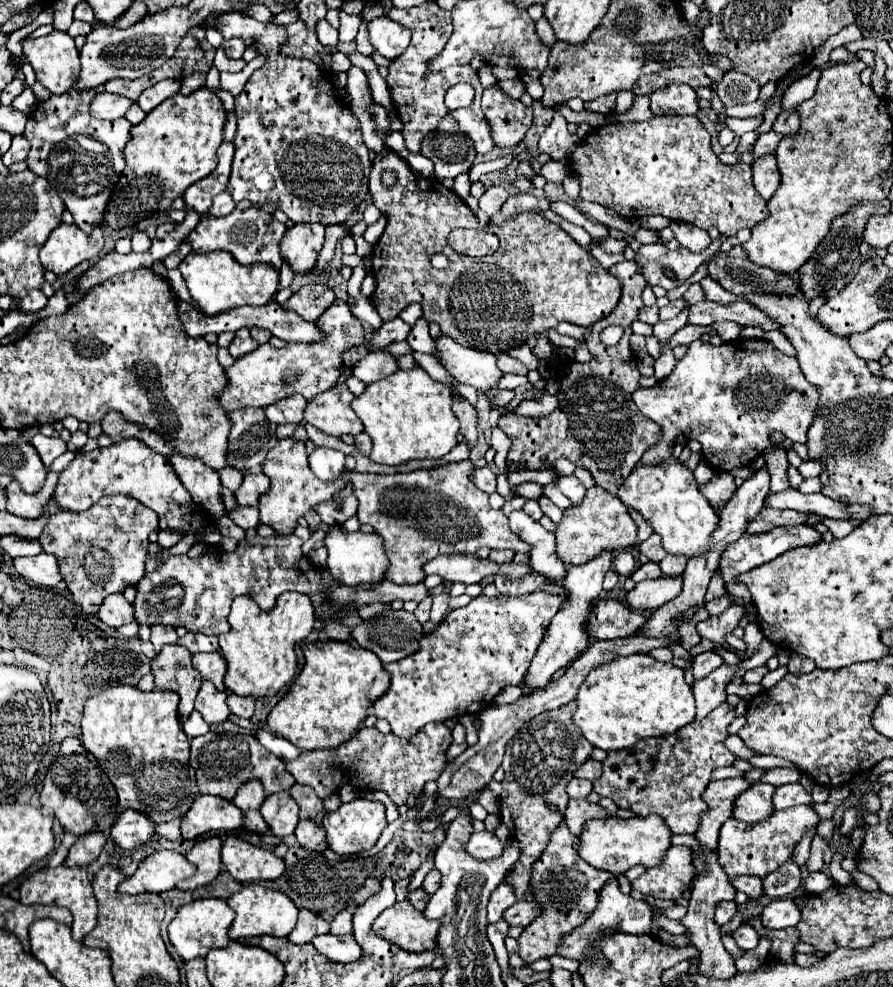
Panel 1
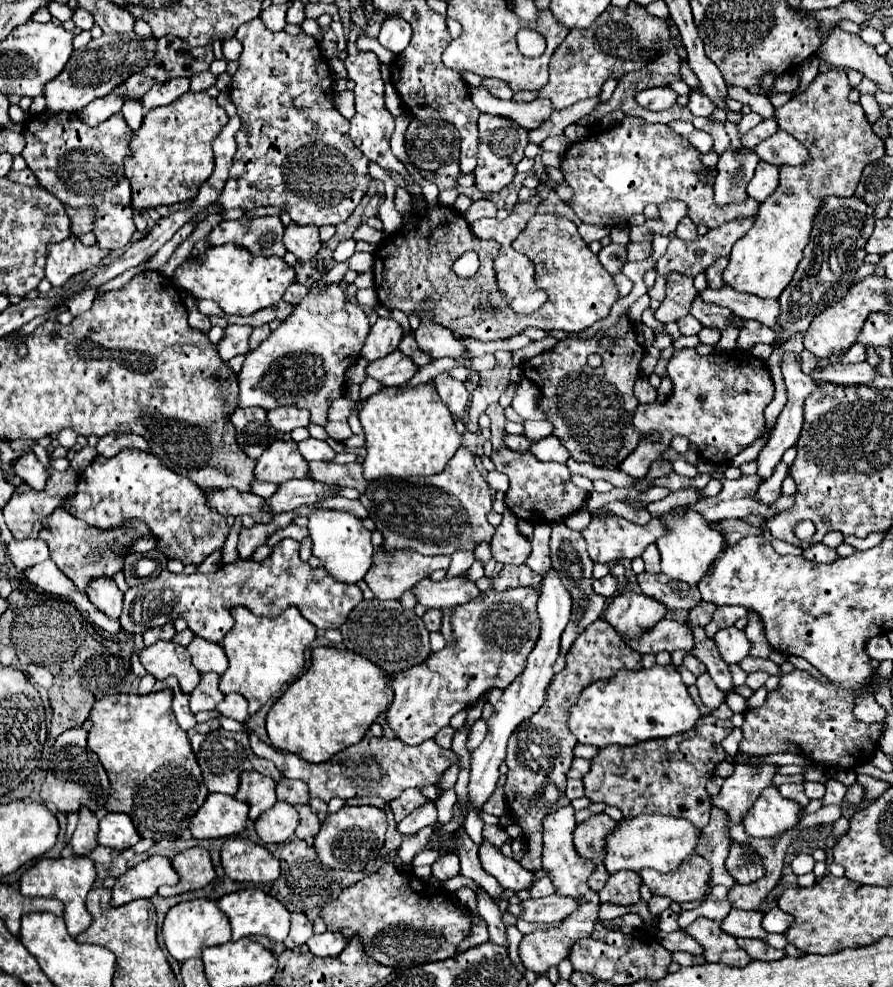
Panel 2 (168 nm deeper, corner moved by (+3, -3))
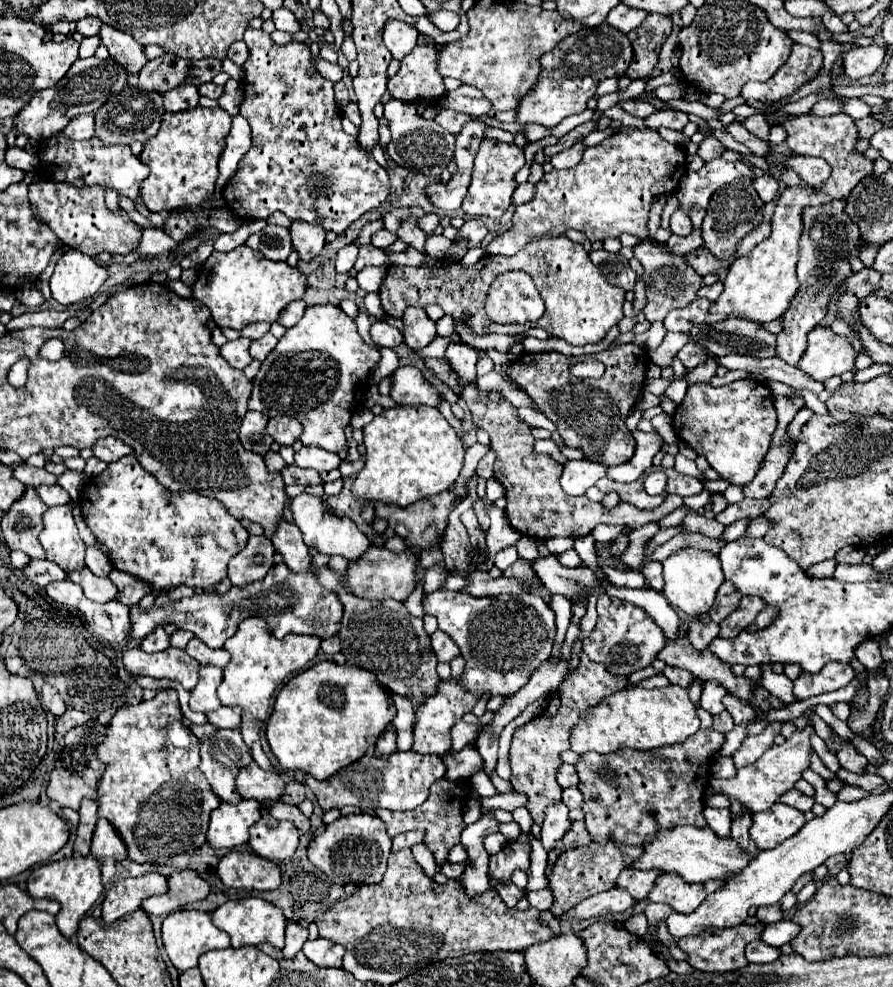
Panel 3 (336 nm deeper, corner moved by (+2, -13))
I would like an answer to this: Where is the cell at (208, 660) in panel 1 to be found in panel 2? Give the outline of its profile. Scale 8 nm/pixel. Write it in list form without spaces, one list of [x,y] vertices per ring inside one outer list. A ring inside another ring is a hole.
[[[194,637],[192,645],[188,645],[188,651],[192,655],[192,665],[200,673],[218,673],[222,675],[228,669],[228,659],[224,649],[218,643]]]

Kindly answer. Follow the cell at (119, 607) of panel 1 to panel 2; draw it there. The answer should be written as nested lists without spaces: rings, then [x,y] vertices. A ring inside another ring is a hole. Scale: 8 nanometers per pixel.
[[[92,581],[88,587],[88,599],[108,619],[118,619],[122,613],[122,593],[112,581]]]

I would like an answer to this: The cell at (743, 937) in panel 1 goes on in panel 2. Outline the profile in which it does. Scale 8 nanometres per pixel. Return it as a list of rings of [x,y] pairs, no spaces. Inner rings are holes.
[[[738,939],[738,945],[752,957],[752,959],[760,959],[760,961],[774,961],[774,959],[782,959],[786,957],[786,951],[778,951],[778,949],[770,949],[764,941],[760,939]]]

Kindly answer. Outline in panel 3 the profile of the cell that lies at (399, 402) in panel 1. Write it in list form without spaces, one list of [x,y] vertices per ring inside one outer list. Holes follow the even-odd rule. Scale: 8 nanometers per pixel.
[[[391,407],[365,429],[367,461],[353,483],[353,497],[407,507],[447,491],[463,469],[465,447],[447,419],[429,407]]]

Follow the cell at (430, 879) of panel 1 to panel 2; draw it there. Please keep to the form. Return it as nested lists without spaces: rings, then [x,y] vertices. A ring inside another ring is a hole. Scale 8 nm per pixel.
[[[458,855],[456,857],[444,857],[444,861],[436,861],[432,865],[432,877],[440,883],[444,883],[450,877],[456,877],[460,873],[460,863]]]

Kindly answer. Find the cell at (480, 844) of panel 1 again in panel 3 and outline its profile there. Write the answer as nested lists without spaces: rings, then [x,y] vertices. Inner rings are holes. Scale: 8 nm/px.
[[[549,889],[531,891],[531,893],[527,893],[527,897],[529,897],[531,907],[535,907],[535,909],[539,909],[539,911],[547,911],[547,909],[551,909],[553,903],[555,903],[555,897],[551,895]]]

